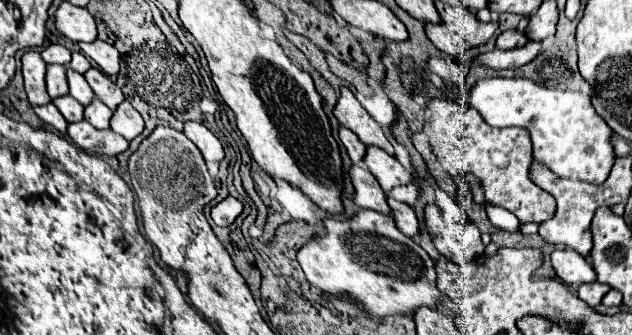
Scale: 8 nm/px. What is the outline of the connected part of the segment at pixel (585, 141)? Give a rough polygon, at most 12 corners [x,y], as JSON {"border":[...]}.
{"border":[[484,78],[466,104],[530,132],[558,178],[602,184],[614,132],[590,96]]}

